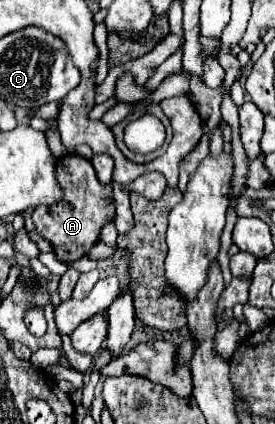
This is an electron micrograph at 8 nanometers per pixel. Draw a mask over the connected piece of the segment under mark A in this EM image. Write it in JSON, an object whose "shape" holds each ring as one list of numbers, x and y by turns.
{"shape":[[67,155,63,157,63,161,57,161,57,181,61,189,65,189,65,197,57,205,35,207,31,219,35,221,37,233,41,233,55,247,53,251,57,259,69,263,91,251,91,247,99,239,101,227,113,221,115,207,113,203,105,203,105,197,111,197,111,185,101,185,95,177,91,161,79,155]]}

